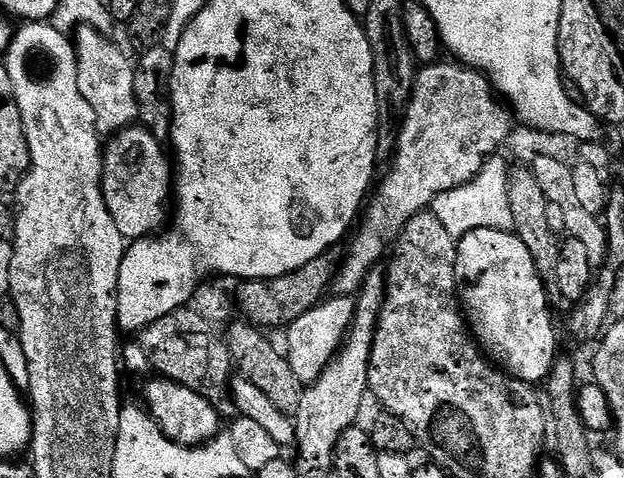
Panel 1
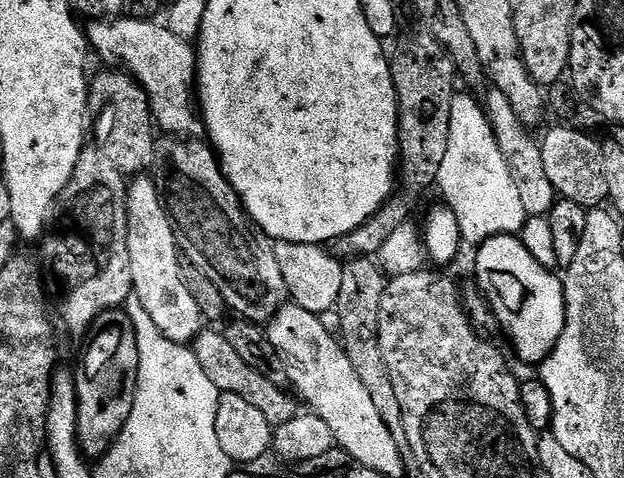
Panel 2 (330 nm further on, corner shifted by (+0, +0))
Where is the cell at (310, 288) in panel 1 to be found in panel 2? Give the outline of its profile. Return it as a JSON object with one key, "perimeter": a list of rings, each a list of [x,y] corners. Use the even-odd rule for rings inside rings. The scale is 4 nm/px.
{"perimeter":[[[419,34],[404,40],[396,57],[391,57],[392,81],[396,91],[396,105],[398,106],[398,191],[389,196],[386,203],[379,208],[362,226],[358,226],[350,235],[341,236],[339,240],[331,245],[330,251],[333,256],[341,261],[347,262],[357,258],[372,258],[380,253],[382,246],[389,241],[390,234],[397,230],[398,226],[406,223],[415,210],[420,195],[432,188],[439,178],[439,170],[445,161],[446,148],[449,145],[449,137],[454,133],[450,126],[450,106],[454,89],[452,83],[457,83],[458,73],[450,54],[436,41],[433,36]]]}

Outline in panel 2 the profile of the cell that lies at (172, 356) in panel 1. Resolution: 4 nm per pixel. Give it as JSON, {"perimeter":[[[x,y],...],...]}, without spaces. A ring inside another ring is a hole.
{"perimeter":[[[201,330],[195,338],[194,351],[199,364],[202,365],[202,370],[206,370],[206,378],[210,378],[210,382],[214,382],[214,386],[218,386],[220,393],[229,392],[238,394],[238,398],[246,398],[246,402],[250,402],[250,406],[256,407],[266,417],[266,422],[272,424],[273,429],[280,428],[298,414],[297,397],[287,387],[270,382],[270,378],[258,374],[258,370],[246,366],[246,362],[242,362],[242,358],[238,358],[234,346],[230,346],[223,331]]]}

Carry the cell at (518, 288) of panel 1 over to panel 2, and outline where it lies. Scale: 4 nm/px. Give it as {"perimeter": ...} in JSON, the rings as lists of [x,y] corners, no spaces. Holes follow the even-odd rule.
{"perimeter":[[[517,235],[491,237],[480,244],[476,252],[476,284],[491,306],[493,319],[502,326],[524,361],[533,366],[543,363],[565,330],[563,279],[542,267]]]}

